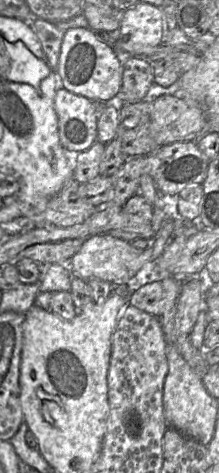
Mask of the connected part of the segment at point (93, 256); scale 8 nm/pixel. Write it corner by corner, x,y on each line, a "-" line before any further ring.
99,234
87,238
67,266
74,275
86,281
99,279
110,283
129,282
151,260
152,254
153,245
141,251
134,248
131,242
109,234

